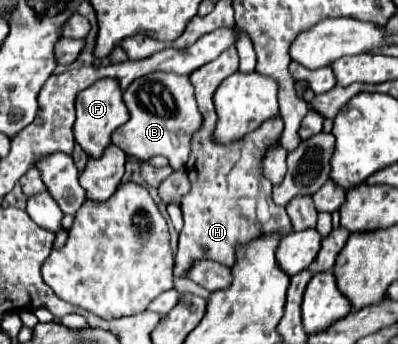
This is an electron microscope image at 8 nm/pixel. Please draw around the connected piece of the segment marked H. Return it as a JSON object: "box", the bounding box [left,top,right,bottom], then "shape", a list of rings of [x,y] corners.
{"box":[174,47,292,277],"shape":[[[234,47],[226,49],[218,59],[206,63],[190,75],[190,83],[196,89],[196,101],[200,113],[204,115],[204,127],[192,137],[192,153],[186,163],[186,173],[192,183],[190,193],[184,195],[182,213],[184,227],[180,231],[174,277],[186,277],[186,271],[202,259],[218,261],[226,267],[236,263],[236,247],[246,245],[262,235],[278,233],[280,237],[292,231],[290,217],[286,209],[274,205],[272,201],[272,183],[264,179],[260,171],[260,159],[264,151],[276,141],[276,135],[282,133],[282,119],[266,121],[258,127],[258,137],[242,137],[228,145],[220,145],[212,139],[216,127],[216,109],[214,109],[214,91],[218,85],[239,68],[239,57]]]}

